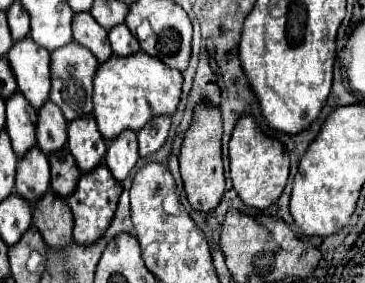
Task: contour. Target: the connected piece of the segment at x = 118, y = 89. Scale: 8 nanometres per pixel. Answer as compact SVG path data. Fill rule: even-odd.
M145 51L131 57L111 55L97 67L93 79L93 115L103 139L115 139L123 129L139 131L149 119L159 115L173 115L181 97L183 75L171 67L163 67L159 59L151 59Z

